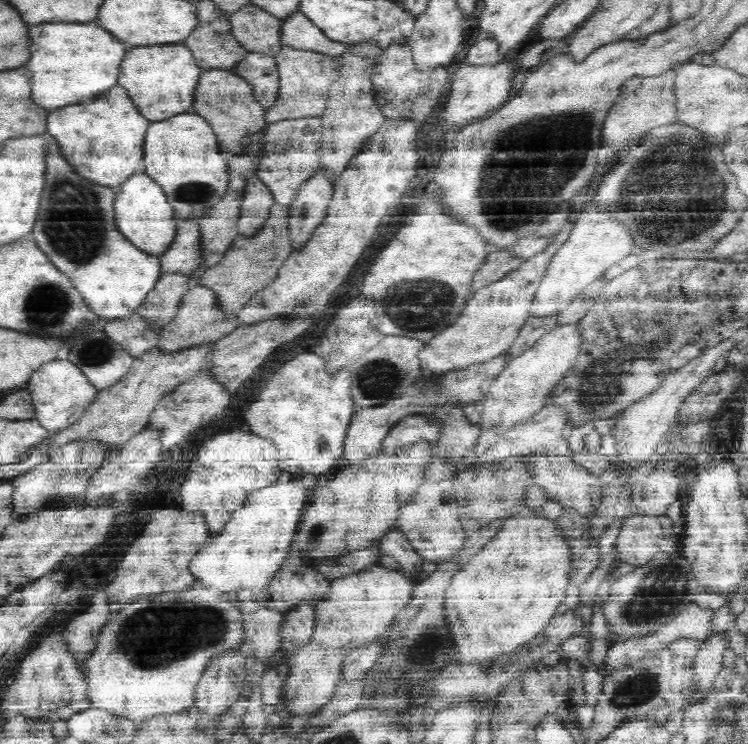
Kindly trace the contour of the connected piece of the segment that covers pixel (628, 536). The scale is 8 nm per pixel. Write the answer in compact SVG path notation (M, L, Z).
M630 515L622 523L616 547L620 561L633 567L640 567L652 560L654 554L660 553L658 542L666 538L656 515Z

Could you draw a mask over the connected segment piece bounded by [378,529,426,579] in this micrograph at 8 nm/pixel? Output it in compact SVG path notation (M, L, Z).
M393 529L381 538L382 557L378 564L404 572L406 577L415 579L423 572L426 559L419 554L414 544L401 532Z

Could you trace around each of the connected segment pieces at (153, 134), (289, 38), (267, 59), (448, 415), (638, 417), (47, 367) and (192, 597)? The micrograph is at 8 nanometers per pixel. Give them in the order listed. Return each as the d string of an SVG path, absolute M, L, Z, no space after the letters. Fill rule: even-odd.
M186 112L172 116L168 120L156 122L150 126L146 136L146 152L144 152L144 170L164 186L168 192L168 201L172 203L178 220L203 218L208 215L215 204L224 198L231 186L227 162L230 152L221 148L219 138L212 124L198 113Z
M298 10L284 18L280 42L283 47L303 49L339 59L350 47L326 36L324 29L316 25L306 14Z
M249 52L248 57L232 69L237 76L252 84L253 94L266 112L279 100L281 83L278 70L275 58L260 52Z
M459 405L440 406L436 410L428 412L444 419L444 430L438 444L438 455L448 457L452 462L457 462L471 449L476 440L480 428L463 419L459 411Z
M732 339L718 344L716 348L710 348L707 352L699 358L692 359L688 364L672 372L661 380L660 386L654 389L642 399L630 404L621 415L617 418L616 428L611 432L612 436L616 438L617 455L613 460L614 464L620 464L623 471L626 468L635 468L640 465L644 456L652 454L656 440L664 434L666 426L672 423L676 414L679 412L682 400L686 398L692 389L710 372L712 372L716 360L720 357L722 352L728 352L728 346L732 346ZM627 460L636 462L635 466L625 463Z
M68 359L44 364L38 372L32 374L27 386L36 409L35 418L54 433L76 424L99 392L99 388L90 382L84 371Z
M202 586L198 588L188 588L183 591L164 592L160 596L148 596L148 600L144 598L138 598L136 602L132 604L126 604L122 612L118 612L118 609L112 611L110 614L110 622L104 624L104 630L100 636L100 642L96 646L96 652L92 656L92 660L88 662L88 674L86 674L86 680L88 684L88 697L92 701L94 708L108 709L110 712L117 714L118 716L132 717L132 720L144 728L144 724L150 720L150 716L156 716L156 714L168 714L182 712L186 708L193 706L196 700L197 685L200 678L203 676L204 670L208 664L212 663L216 656L230 654L230 652L239 652L242 642L244 642L244 624L245 615L243 614L243 608L240 608L240 602L238 600L224 600L222 598L224 594L217 592L213 589L207 589Z

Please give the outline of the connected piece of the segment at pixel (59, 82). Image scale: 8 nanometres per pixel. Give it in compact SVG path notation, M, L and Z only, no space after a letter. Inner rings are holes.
M50 22L32 26L32 40L36 40L36 52L28 68L36 72L32 87L32 99L40 105L55 109L62 104L90 100L98 92L106 92L108 88L118 84L120 64L126 52L134 48L132 44L116 38L106 28L88 22Z

